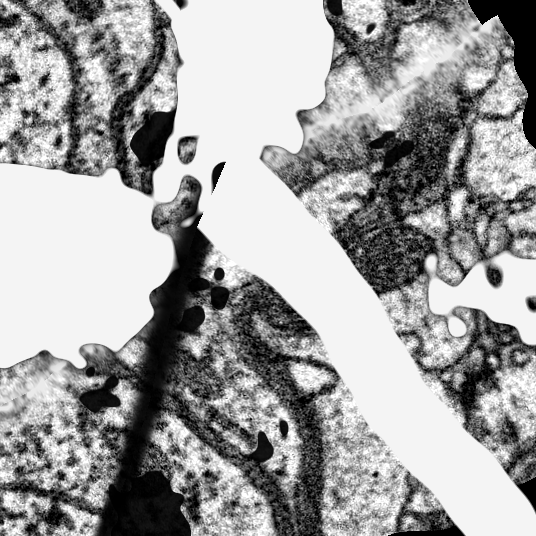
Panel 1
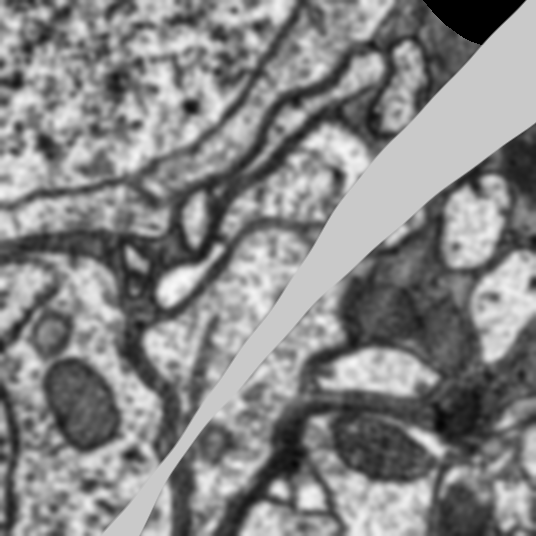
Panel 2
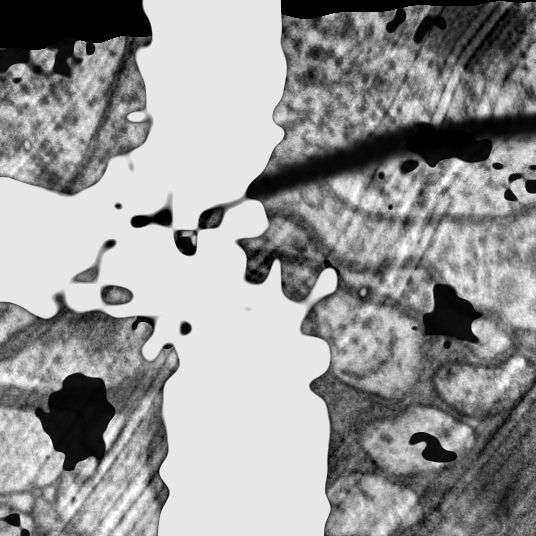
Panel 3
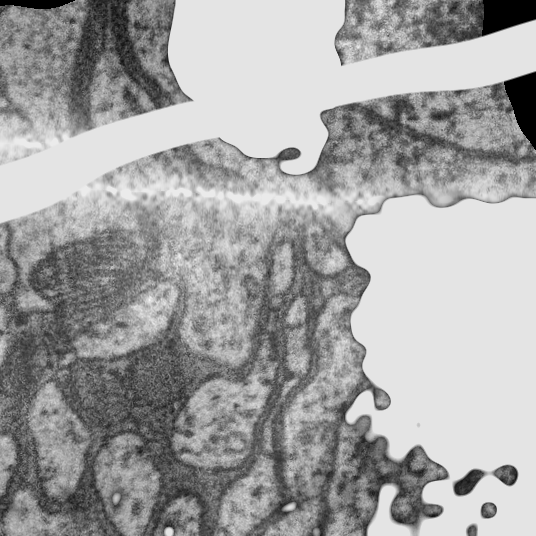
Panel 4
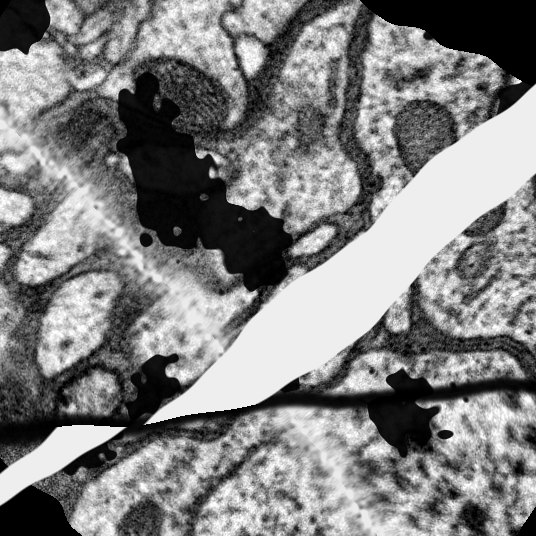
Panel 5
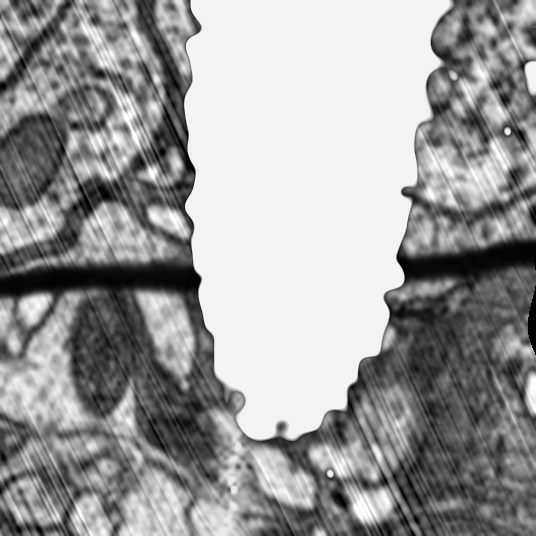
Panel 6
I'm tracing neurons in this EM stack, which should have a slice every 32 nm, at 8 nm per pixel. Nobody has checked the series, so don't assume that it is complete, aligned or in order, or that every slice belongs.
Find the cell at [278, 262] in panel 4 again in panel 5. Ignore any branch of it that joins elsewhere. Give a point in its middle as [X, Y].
[313, 242]

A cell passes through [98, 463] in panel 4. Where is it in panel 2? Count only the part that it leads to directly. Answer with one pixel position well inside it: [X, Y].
[477, 211]

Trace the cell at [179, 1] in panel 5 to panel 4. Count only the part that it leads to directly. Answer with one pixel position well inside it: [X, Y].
[66, 250]

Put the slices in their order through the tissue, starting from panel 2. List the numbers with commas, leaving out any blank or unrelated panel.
2, 3, 6, 5, 1, 4

